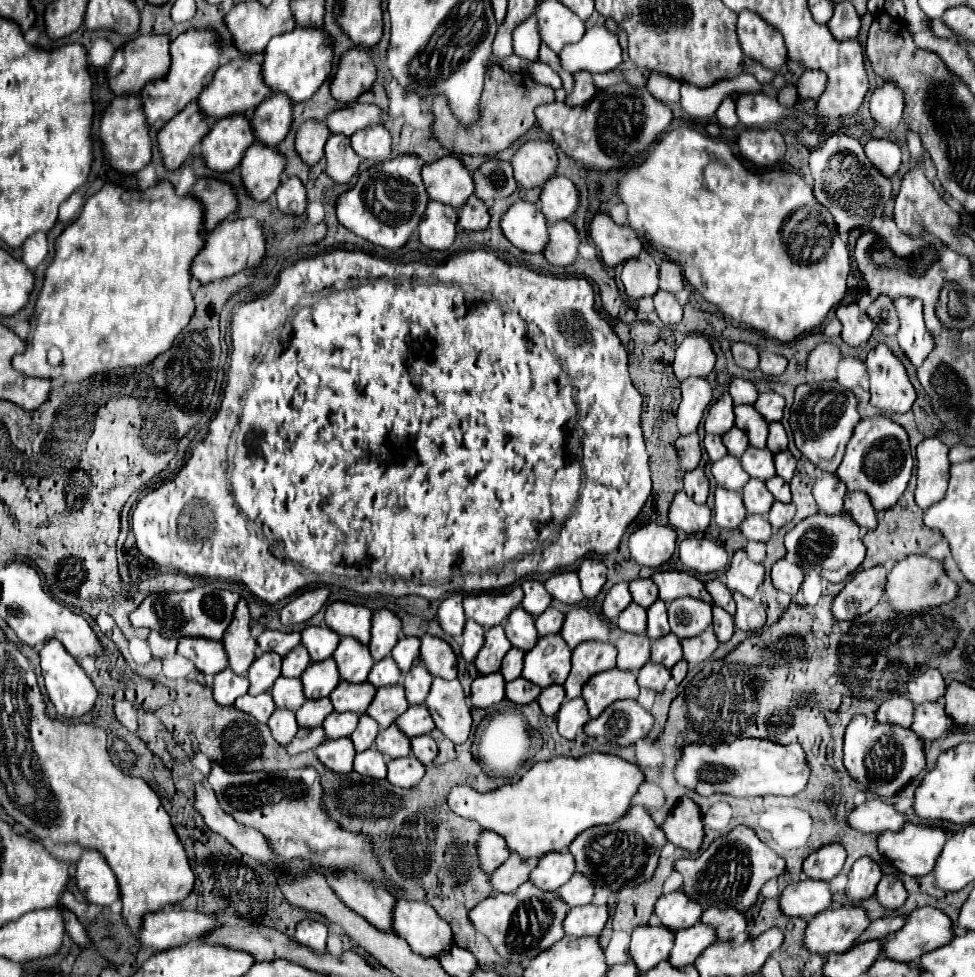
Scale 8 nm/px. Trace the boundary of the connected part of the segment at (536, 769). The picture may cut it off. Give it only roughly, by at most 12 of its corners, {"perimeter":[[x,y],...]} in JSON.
{"perimeter":[[589,752],[537,762],[487,794],[455,786],[455,814],[511,852],[565,852],[623,818],[637,764]]}

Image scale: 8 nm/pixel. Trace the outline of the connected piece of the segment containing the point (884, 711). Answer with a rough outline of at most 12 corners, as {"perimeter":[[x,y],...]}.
{"perimeter":[[895,696],[879,706],[879,722],[913,724],[913,702]]}

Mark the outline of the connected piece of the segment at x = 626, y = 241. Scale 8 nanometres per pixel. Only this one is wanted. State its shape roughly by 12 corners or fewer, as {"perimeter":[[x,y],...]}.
{"perimeter":[[595,214],[591,238],[607,266],[643,250],[631,228]]}

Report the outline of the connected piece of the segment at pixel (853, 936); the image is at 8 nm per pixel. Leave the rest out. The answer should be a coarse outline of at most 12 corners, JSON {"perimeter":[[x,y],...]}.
{"perimeter":[[861,906],[825,910],[809,920],[805,946],[845,952],[869,926]]}

